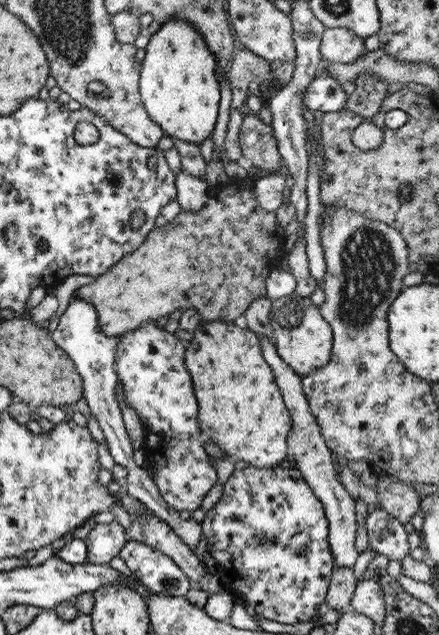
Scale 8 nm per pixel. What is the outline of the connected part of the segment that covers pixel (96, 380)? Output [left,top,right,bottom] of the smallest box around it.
[50,299,134,469]

